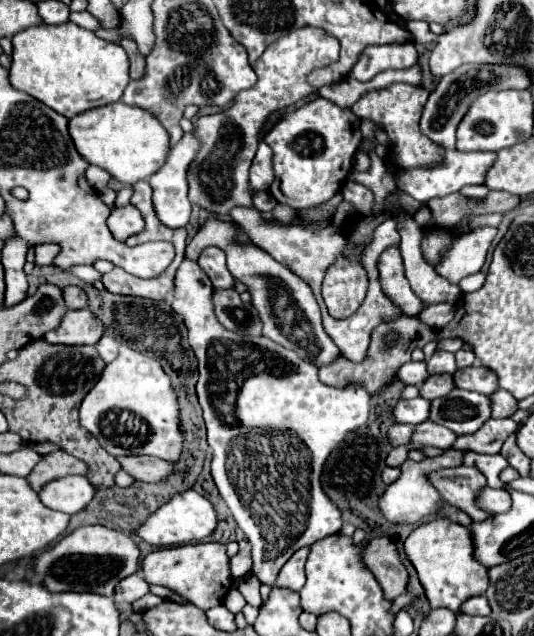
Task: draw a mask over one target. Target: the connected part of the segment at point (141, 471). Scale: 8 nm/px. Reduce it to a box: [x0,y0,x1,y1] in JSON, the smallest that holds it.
[118,455,174,483]

